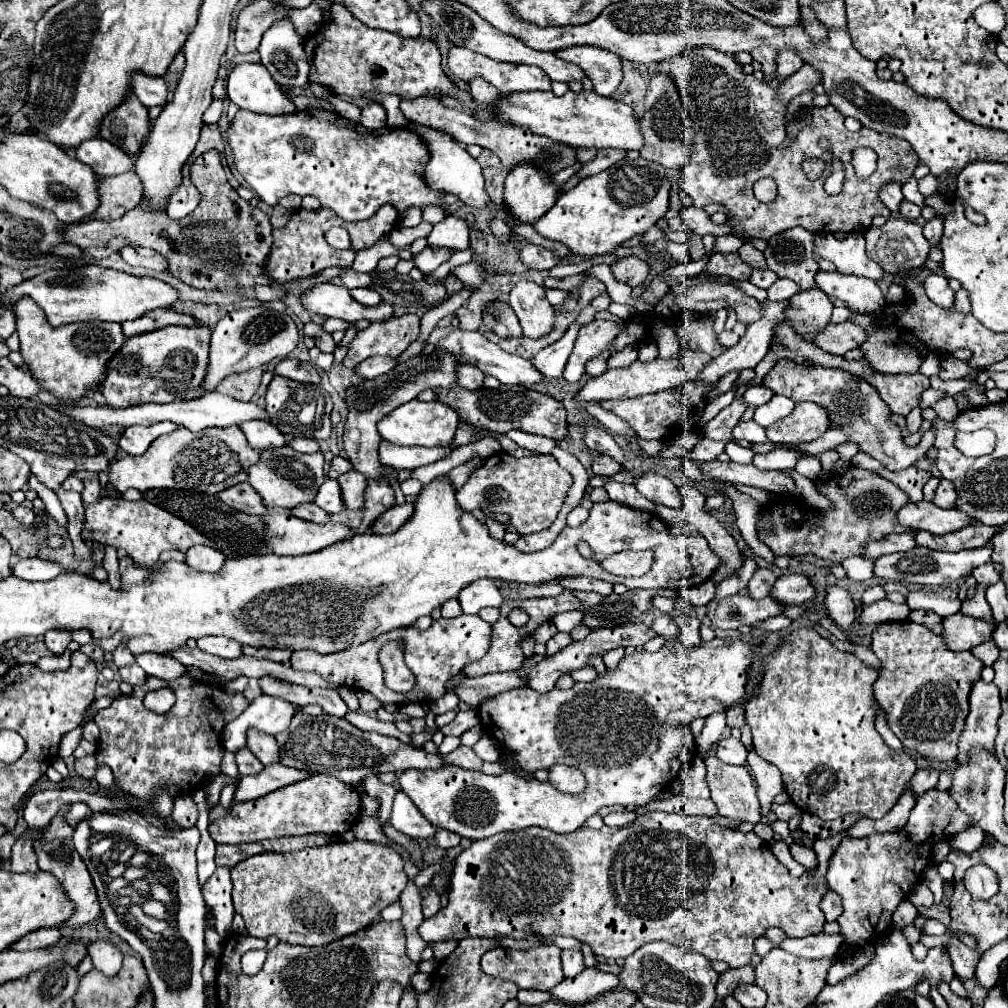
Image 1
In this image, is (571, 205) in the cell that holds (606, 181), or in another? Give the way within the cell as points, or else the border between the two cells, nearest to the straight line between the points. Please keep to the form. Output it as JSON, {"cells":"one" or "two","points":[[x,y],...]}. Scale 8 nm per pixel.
{"cells":"one","points":[[587,190]]}

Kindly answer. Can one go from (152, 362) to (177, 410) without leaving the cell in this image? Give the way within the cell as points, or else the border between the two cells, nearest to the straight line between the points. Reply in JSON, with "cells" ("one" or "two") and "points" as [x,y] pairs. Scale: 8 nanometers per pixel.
{"cells":"two","points":[[104,404],[115,408],[135,407],[144,403],[164,404],[172,403],[172,401],[177,401],[178,399],[199,399],[205,395],[205,392]]}

